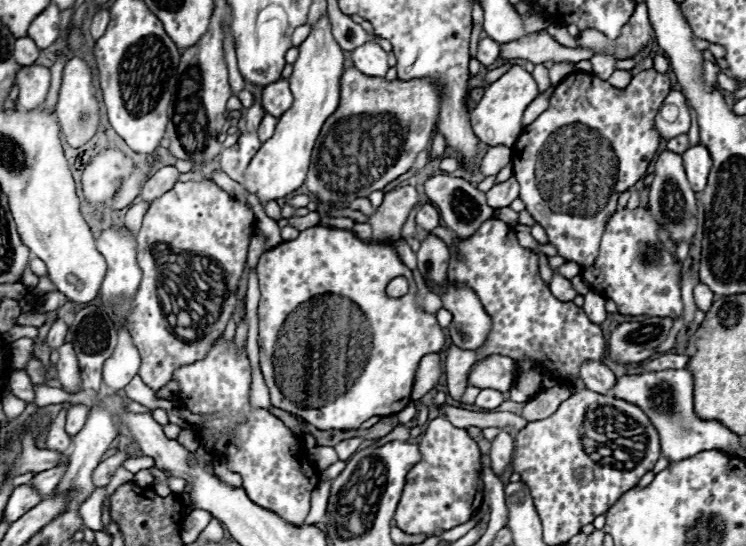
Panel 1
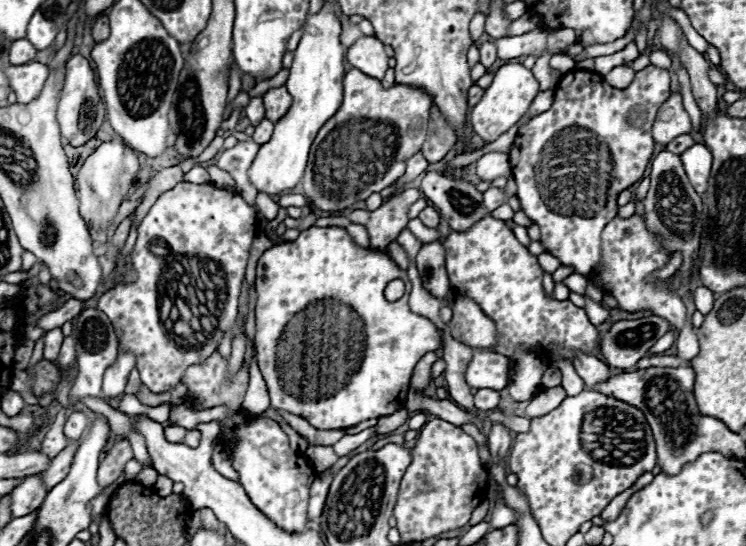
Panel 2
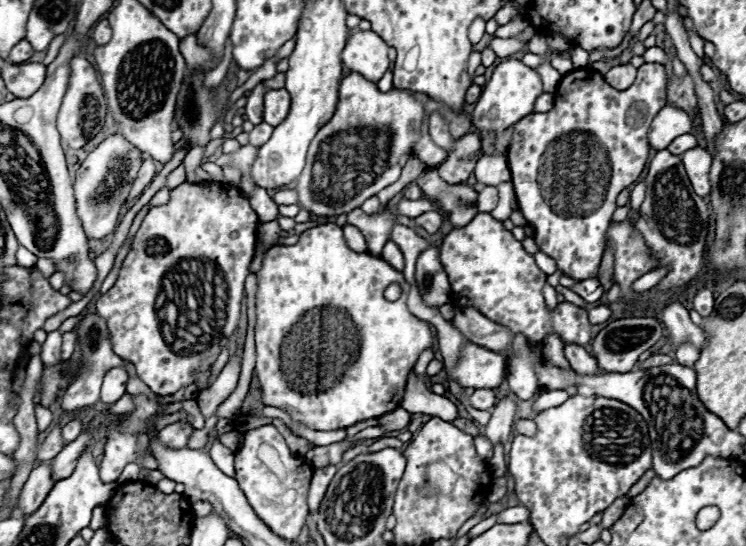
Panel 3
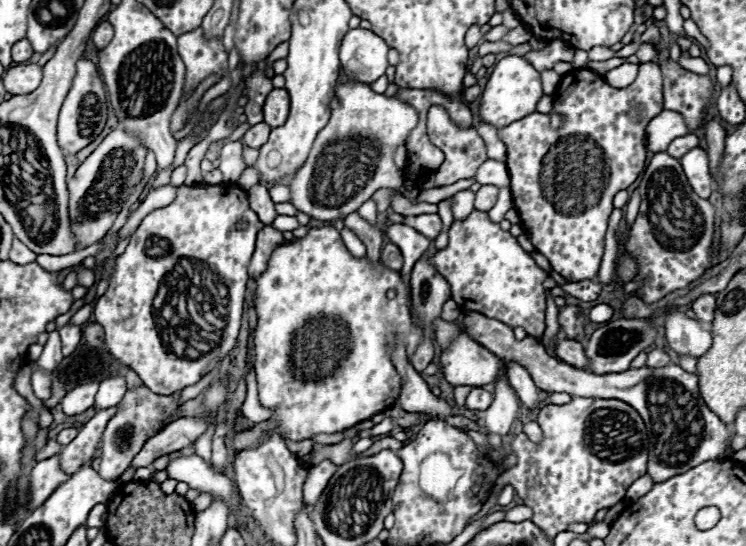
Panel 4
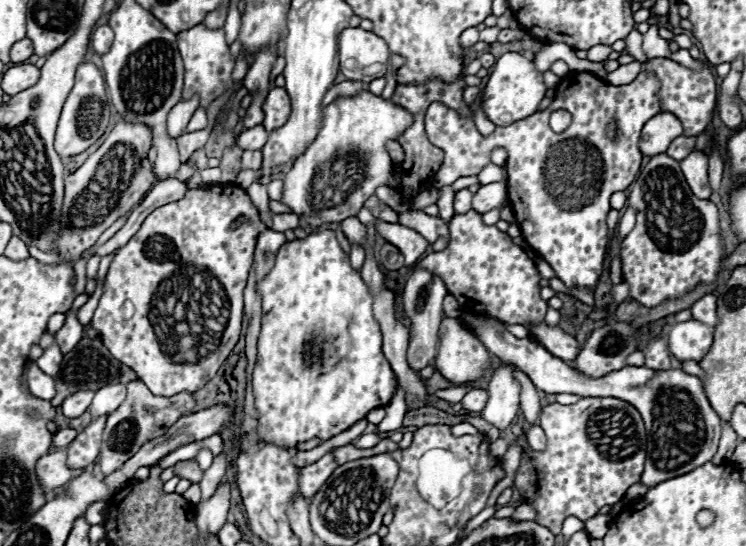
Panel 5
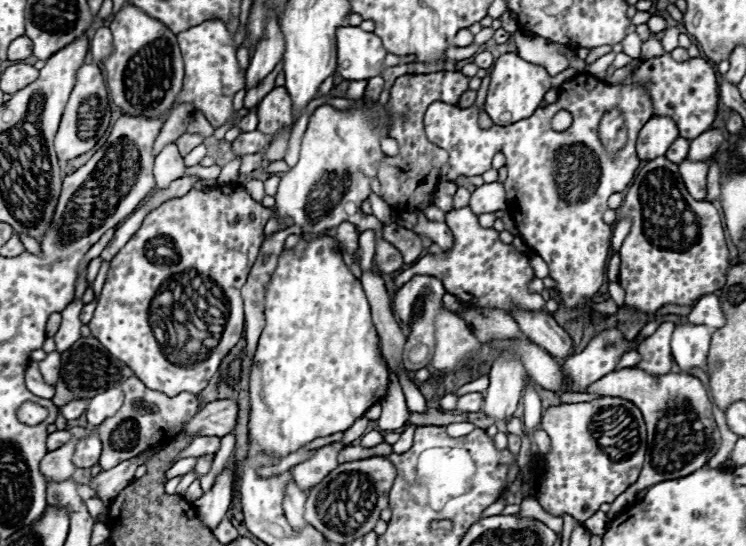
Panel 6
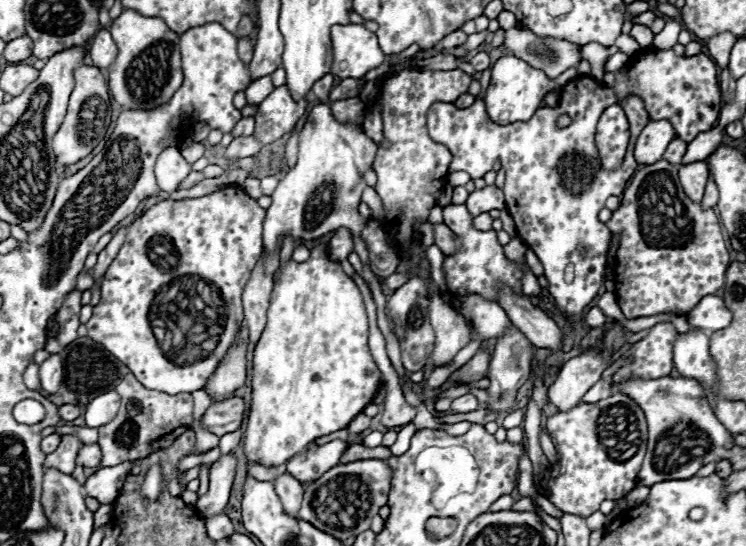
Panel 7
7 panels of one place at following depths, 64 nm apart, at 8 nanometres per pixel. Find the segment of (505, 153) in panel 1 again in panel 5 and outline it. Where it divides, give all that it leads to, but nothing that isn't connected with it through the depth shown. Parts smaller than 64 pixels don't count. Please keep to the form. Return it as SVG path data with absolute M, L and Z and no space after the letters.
M496 164L484 166L482 172L478 174L478 178L480 178L480 184L492 184L492 182L504 182L506 184L504 168L502 166L496 166Z

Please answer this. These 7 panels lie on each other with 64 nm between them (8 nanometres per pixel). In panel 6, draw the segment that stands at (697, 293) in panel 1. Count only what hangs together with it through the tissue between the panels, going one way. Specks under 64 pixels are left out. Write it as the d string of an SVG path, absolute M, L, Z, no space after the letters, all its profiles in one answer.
M714 294L702 296L692 306L692 312L688 314L688 322L692 322L692 324L706 324L706 326L712 326L712 328L724 326L724 314L720 310L718 296L714 296Z

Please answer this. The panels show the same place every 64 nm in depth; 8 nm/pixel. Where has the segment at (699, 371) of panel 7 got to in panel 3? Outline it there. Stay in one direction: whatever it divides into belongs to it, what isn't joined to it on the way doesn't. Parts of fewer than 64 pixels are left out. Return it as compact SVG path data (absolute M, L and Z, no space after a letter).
M672 300L668 302L664 308L660 308L660 320L666 324L668 332L670 332L670 342L674 346L682 344L684 340L690 338L690 342L694 342L698 348L704 346L704 332L700 332L702 328L692 324L690 316L688 316L688 310L684 304Z

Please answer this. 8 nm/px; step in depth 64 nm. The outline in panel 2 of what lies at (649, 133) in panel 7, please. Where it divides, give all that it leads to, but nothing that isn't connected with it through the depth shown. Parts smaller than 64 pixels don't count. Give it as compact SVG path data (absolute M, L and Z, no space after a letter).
M670 94L670 98L658 110L652 136L658 144L668 144L676 136L688 134L688 132L690 132L690 116L682 106L682 96Z

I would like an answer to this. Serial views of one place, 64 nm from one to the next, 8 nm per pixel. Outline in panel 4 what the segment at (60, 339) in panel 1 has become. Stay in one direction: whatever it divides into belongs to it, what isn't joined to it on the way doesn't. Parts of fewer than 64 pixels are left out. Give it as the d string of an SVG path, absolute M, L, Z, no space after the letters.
M58 330L48 334L48 342L44 344L44 352L38 358L38 366L46 372L52 372L62 361L62 344L60 344L60 336Z

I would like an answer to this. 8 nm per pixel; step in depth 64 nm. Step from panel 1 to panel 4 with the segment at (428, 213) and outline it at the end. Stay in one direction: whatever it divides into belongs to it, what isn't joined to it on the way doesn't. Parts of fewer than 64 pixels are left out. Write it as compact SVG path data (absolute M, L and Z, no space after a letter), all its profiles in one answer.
M420 214L420 216L406 216L406 224L416 228L420 234L424 234L426 238L434 240L440 230L442 230L442 220L438 214Z

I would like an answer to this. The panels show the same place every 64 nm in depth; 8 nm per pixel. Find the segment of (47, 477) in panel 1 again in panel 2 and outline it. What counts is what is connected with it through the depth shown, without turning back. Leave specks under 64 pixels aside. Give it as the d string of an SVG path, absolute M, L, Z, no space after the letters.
M78 442L70 444L68 448L64 448L48 466L48 470L42 472L42 482L46 486L46 490L52 490L52 486L56 486L56 482L60 482L64 478L64 474L68 474L68 466L72 464L72 454L76 452Z

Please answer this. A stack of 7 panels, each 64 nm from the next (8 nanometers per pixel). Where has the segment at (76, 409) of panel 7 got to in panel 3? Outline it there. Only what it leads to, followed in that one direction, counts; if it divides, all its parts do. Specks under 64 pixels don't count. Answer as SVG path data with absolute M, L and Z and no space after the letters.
M94 312L84 314L84 318L76 324L76 336L78 336L78 346L82 350L82 372L76 378L74 384L70 384L70 388L64 394L62 400L62 408L64 410L76 410L76 408L86 408L86 406L94 406L100 400L100 386L102 386L102 378L110 368L116 368L122 364L122 358L114 354L112 350L112 342L110 342L110 332L106 326L106 320Z

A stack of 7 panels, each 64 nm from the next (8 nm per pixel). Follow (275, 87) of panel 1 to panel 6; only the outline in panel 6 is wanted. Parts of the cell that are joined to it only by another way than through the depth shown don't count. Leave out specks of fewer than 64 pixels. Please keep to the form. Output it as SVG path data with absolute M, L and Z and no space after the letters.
M274 88L258 104L258 130L276 134L280 128L292 124L292 100L286 88Z

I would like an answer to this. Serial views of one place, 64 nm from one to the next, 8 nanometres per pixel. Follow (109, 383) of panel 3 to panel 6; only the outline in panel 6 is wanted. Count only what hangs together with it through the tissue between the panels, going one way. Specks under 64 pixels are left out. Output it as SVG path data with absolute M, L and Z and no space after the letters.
M108 388L102 394L96 394L86 410L88 422L92 426L98 426L104 422L104 418L110 418L112 414L116 414L116 410L120 410L124 402L124 392L120 388Z

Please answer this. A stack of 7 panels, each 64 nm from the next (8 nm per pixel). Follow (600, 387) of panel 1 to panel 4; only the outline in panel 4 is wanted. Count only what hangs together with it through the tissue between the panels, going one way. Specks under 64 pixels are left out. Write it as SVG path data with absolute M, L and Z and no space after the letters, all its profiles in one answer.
M558 336L556 338L556 354L558 354L558 358L560 360L564 360L566 364L570 364L570 366L574 366L574 368L580 368L580 370L586 370L588 368L588 364L590 364L590 360L586 358L586 354L584 354L584 346L580 344L580 342L576 342L576 340L568 340L568 338L562 338L562 336Z

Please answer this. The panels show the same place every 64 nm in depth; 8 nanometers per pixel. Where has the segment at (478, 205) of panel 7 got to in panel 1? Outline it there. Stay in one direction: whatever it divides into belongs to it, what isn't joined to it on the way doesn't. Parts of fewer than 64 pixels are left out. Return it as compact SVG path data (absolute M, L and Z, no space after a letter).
M510 178L510 180L502 182L502 184L494 184L486 192L486 196L488 196L488 206L492 206L494 210L510 206L510 202L514 198L518 198L518 182L516 182L516 178Z

